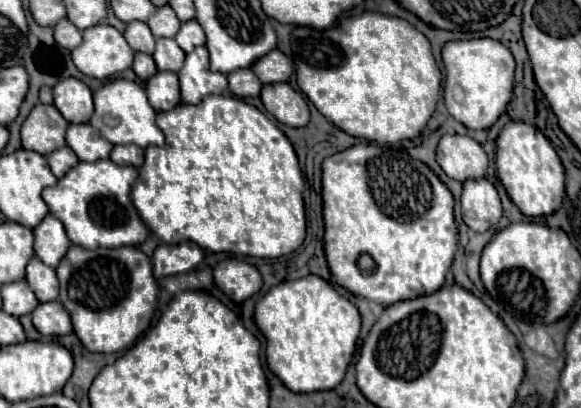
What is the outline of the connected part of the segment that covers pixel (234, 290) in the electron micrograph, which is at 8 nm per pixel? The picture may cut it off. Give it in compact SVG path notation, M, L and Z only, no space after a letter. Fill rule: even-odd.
M225 258L221 260L215 270L215 284L235 302L243 302L259 292L263 280L255 266L247 264L239 258Z

